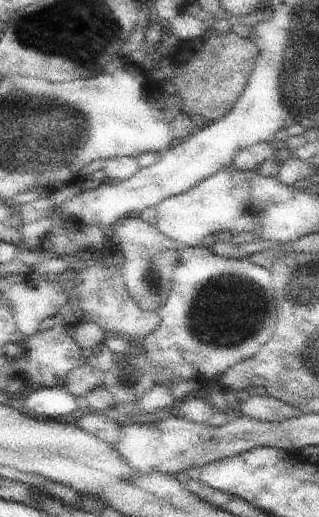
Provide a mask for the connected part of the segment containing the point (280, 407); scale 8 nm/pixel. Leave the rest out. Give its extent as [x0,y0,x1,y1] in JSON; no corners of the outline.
[236,394,301,422]

